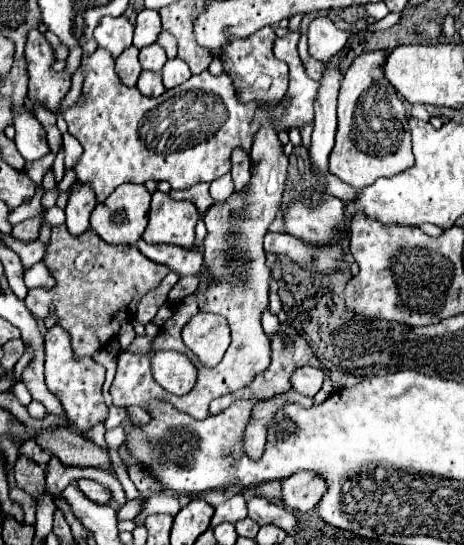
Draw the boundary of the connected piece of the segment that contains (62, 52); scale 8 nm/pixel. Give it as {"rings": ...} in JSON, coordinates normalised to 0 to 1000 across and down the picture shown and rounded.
{"rings":[[[97,59],[97,66],[101,66],[101,73],[110,77],[110,84],[119,88],[119,99],[123,99],[123,110],[144,110],[144,103],[149,103],[149,88],[140,84],[140,81],[131,81],[127,77],[127,70],[114,62],[114,59]]]}

